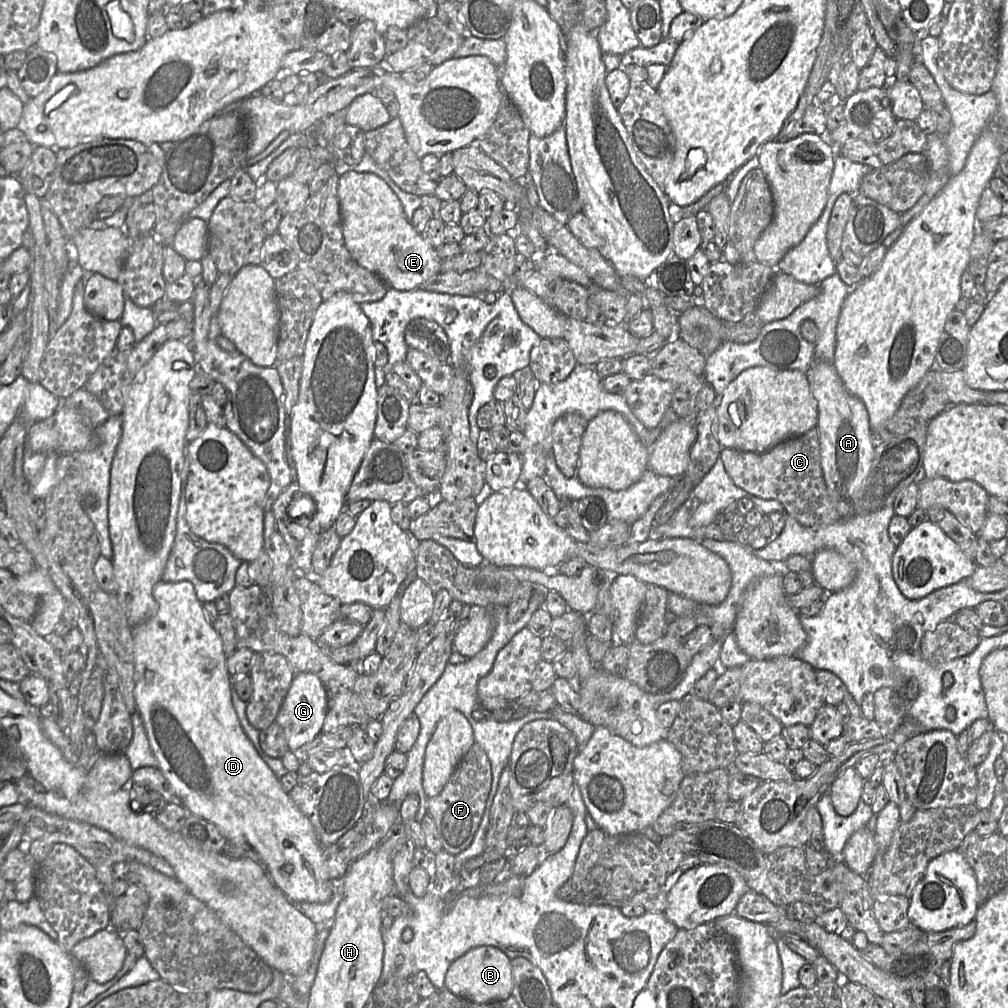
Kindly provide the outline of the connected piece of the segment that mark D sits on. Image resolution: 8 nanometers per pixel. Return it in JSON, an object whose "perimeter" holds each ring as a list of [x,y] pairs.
{"perimeter":[[[160,581],[152,590],[153,598],[157,604],[154,616],[141,624],[131,628],[134,650],[134,697],[151,750],[158,761],[158,768],[171,785],[178,801],[182,803],[188,813],[200,816],[214,823],[221,834],[237,846],[249,848],[256,854],[256,858],[265,867],[273,884],[284,893],[293,903],[324,903],[333,894],[333,880],[330,879],[326,864],[323,860],[322,849],[316,832],[309,819],[298,809],[293,800],[286,793],[270,767],[257,753],[252,742],[245,734],[232,703],[230,688],[234,682],[227,671],[227,656],[223,650],[223,643],[208,620],[203,604],[198,600],[193,584],[189,581],[164,582]]]}

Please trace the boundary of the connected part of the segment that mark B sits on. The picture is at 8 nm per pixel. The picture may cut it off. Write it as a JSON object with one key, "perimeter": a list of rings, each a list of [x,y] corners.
{"perimeter":[[[496,947],[472,948],[451,963],[445,977],[445,988],[477,1004],[508,999],[512,997],[513,990],[511,961],[504,952]]]}

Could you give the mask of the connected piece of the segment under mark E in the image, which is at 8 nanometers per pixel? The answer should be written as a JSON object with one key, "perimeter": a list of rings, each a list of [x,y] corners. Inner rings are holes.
{"perimeter":[[[346,171],[339,176],[338,198],[347,250],[361,267],[379,276],[389,288],[414,290],[441,272],[442,260],[436,248],[407,221],[399,198],[384,180],[372,173]]]}

